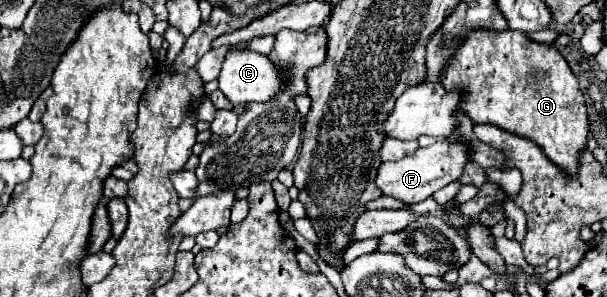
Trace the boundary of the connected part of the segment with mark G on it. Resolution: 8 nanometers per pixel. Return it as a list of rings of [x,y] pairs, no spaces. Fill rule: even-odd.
[[[510,29],[506,33],[474,31],[466,37],[458,53],[450,59],[450,65],[446,67],[446,73],[442,77],[442,85],[448,91],[464,91],[458,109],[466,113],[474,123],[490,123],[500,129],[506,129],[508,133],[526,137],[538,147],[542,147],[544,155],[554,161],[554,165],[558,165],[570,179],[578,175],[578,157],[586,149],[590,139],[590,129],[586,131],[586,103],[580,91],[578,77],[572,73],[566,59],[554,45],[534,43],[524,33]]]

